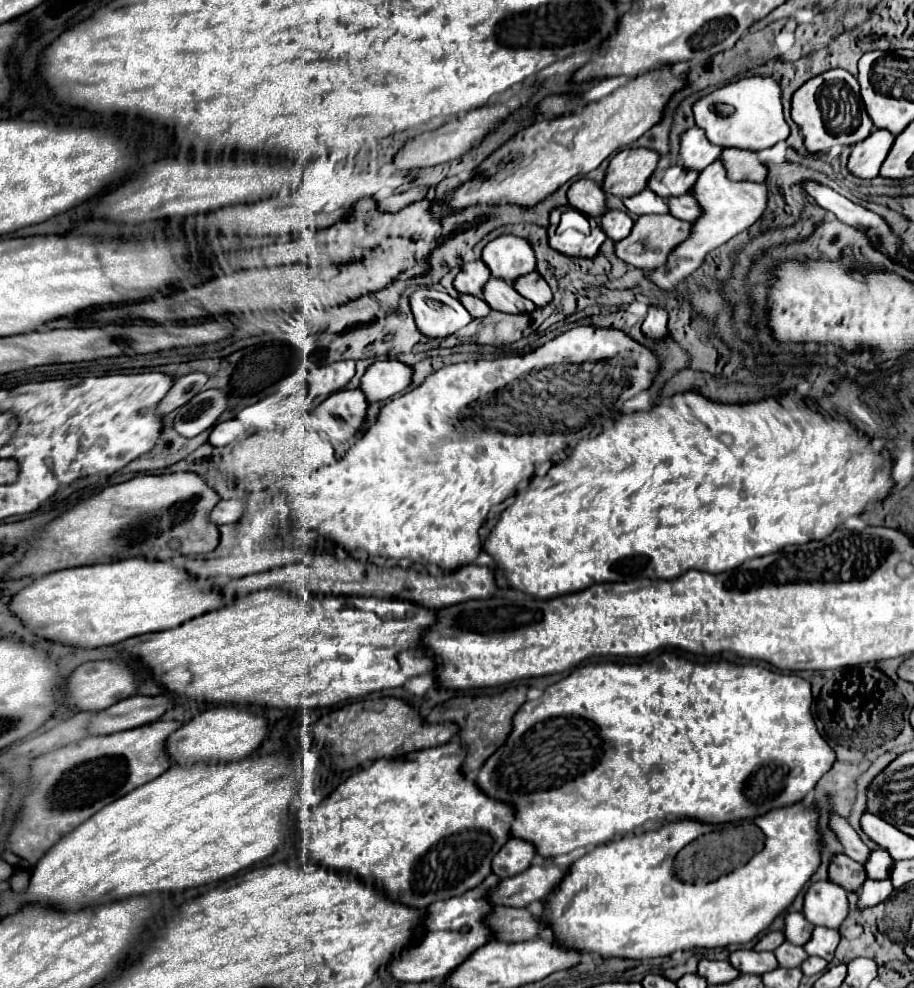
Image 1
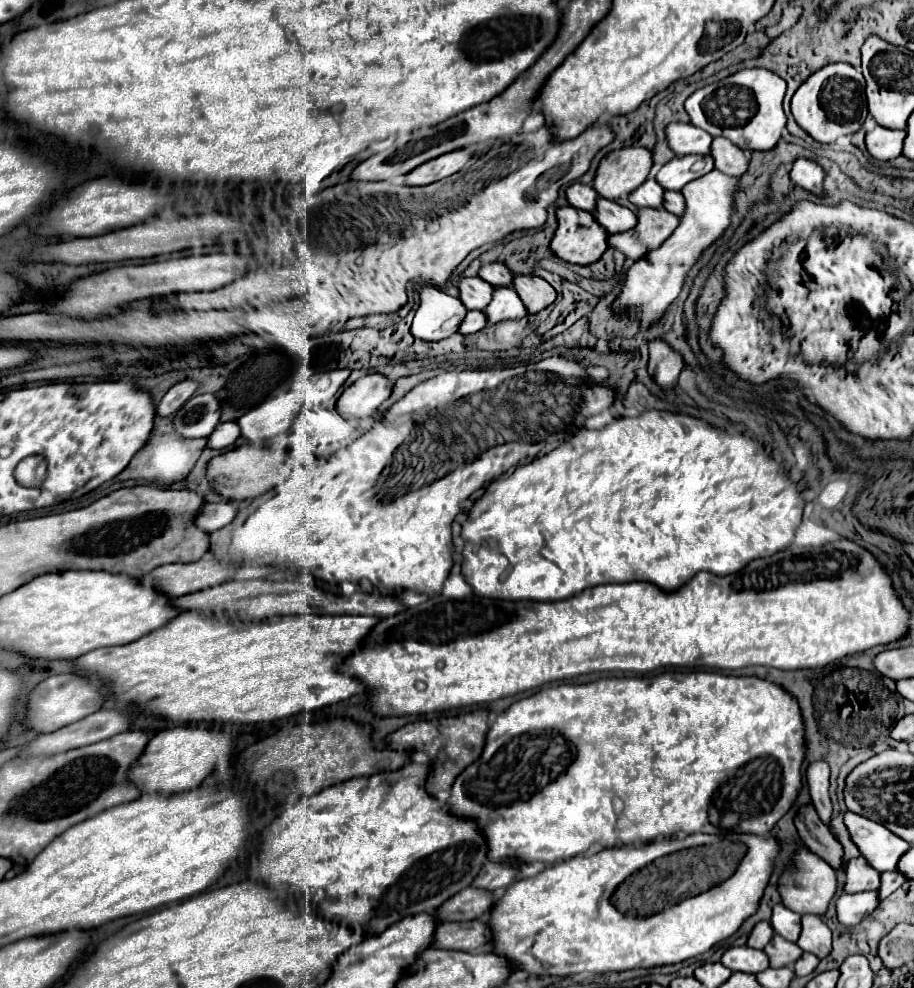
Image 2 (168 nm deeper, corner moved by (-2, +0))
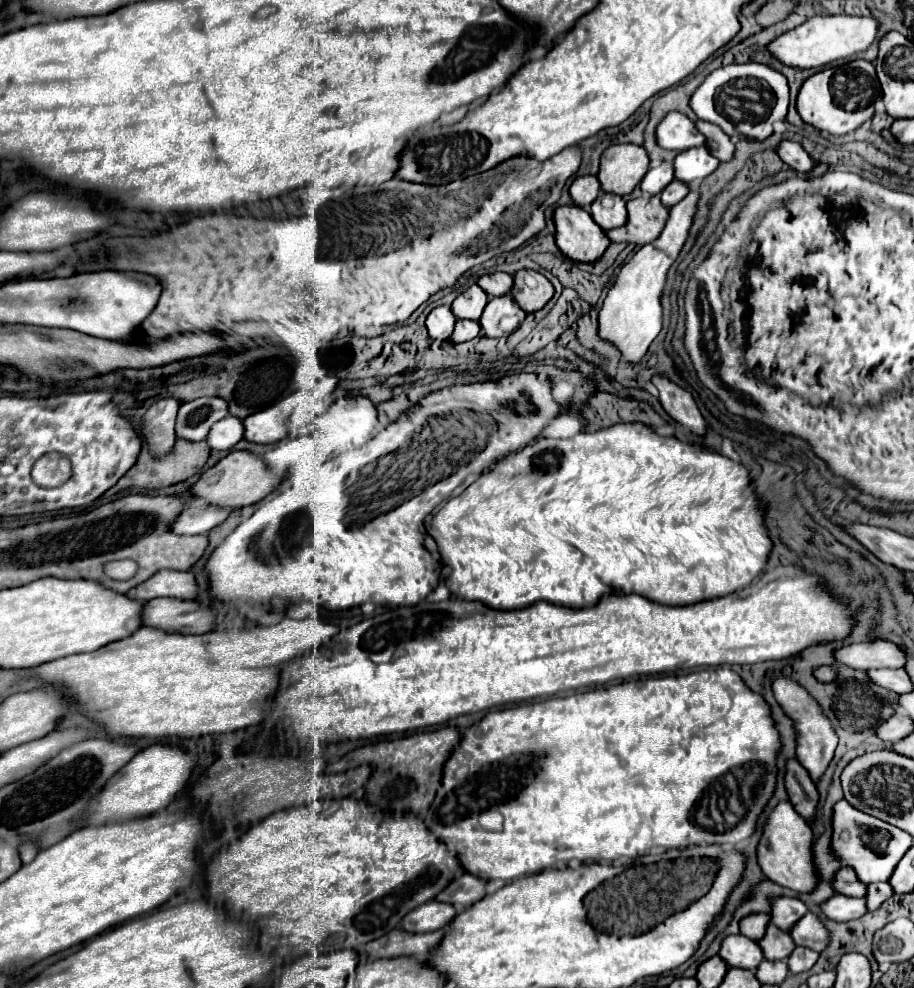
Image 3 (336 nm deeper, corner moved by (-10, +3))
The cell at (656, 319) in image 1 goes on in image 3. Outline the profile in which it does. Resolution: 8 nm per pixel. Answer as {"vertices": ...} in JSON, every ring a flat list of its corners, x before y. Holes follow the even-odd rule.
{"vertices":[[654,374,652,384,658,388,658,398,664,406,664,410,682,426,686,426,688,430,692,430,694,434,704,434,706,432,706,422,692,398,692,394,684,388,680,388,678,384,670,382,666,376,662,374]]}

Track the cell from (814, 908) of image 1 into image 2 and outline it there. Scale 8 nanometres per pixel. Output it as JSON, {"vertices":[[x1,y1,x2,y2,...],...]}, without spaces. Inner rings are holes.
{"vertices":[[808,847,796,849,796,857,794,861,790,859,788,867,790,869,782,873,778,879,778,891,780,891,782,903,800,915,806,915,806,913,822,915,836,893,836,871,822,857,814,855]]}

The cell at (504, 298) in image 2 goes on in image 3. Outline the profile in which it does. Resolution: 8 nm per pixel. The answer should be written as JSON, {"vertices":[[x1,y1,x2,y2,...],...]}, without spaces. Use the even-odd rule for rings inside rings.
{"vertices":[[504,294,504,296,492,298,486,304,484,314,480,318,480,326,484,336,500,338,500,336,512,334,524,318,526,318,526,312,512,300,512,294],[510,318,514,322,508,322]]}

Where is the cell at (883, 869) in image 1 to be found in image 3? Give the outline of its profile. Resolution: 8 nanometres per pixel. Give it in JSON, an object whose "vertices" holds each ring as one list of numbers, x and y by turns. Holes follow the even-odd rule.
{"vertices":[[840,868,840,872,836,874,834,880,834,890,838,894,846,894,846,896,866,896,868,888,864,882,856,880,856,872,852,872,852,868]]}

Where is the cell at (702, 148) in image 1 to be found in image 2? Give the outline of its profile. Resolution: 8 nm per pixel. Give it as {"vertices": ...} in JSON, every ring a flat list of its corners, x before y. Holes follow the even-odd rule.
{"vertices":[[668,123,666,125,666,141,668,147,674,151,674,155,710,155,710,143,712,137,692,123]]}

